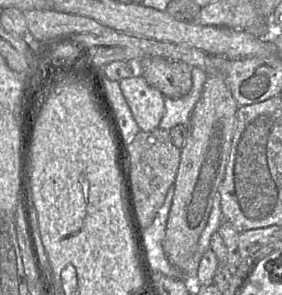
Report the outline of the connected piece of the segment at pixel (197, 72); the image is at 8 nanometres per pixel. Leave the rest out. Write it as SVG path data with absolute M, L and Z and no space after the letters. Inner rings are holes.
M198 67L192 68L192 88L181 98L164 97L165 113L159 128L171 130L176 125L187 125L190 115L199 100L207 74Z

